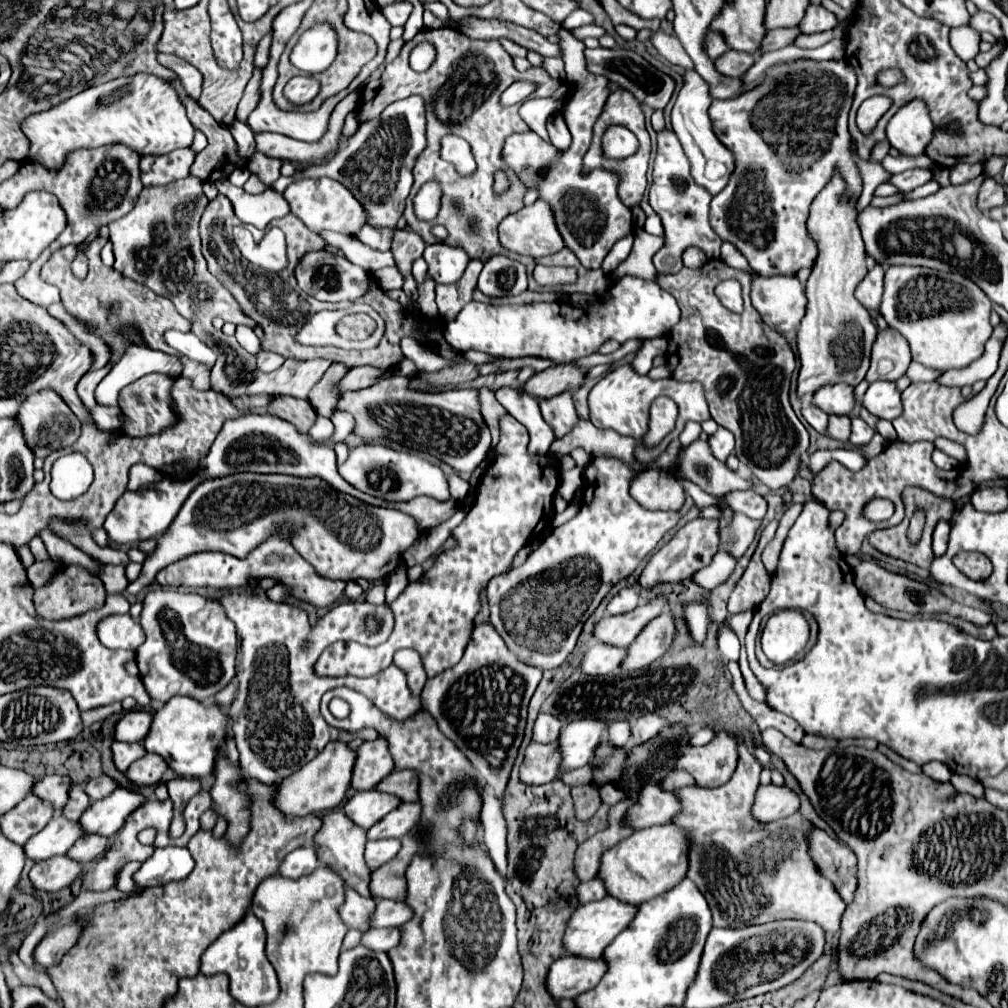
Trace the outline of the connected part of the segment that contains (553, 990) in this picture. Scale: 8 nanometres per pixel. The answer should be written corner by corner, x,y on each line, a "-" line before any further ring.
567,954
551,964
545,980
545,988
557,1000
575,998
595,988
605,972
607,972
605,962
601,958
587,960
587,958
577,958

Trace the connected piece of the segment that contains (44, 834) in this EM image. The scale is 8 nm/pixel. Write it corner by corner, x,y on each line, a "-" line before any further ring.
55,814
45,826
45,830
37,832
33,838
29,838
29,842
25,842
23,852
29,860
41,862
65,854
73,846
73,842
81,836
83,834
77,822
69,822
61,814

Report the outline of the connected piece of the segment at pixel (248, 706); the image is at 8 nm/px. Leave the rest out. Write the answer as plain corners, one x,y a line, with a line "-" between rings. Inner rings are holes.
249,582
247,588
243,590
233,590
229,594
225,594
221,598
221,604
225,608
225,614
235,622
237,626
237,638
239,638
239,652
237,652
237,696
233,700
233,704
227,710
227,718
231,720
231,730
237,742
237,750
239,750
239,758
241,758
241,766
245,768
245,772
259,780
261,784
273,784
283,776
289,776
293,770
303,768
309,760
313,760
331,740
337,740
337,736
347,736
349,740
355,738
363,738
369,740
365,736
367,730
361,730
359,734
349,734
345,730
337,730
333,726
329,726
321,712
319,712
319,702
321,696
337,686
347,686
347,688
355,688
361,690
367,698
371,698
375,702
375,706
379,706
385,714
389,714
391,718
399,718
405,720
409,718
409,714
415,714
421,708
421,700
417,700
417,696
411,694
409,686
407,686
407,678
405,672
397,666
389,666
385,672
379,672
373,678
355,678
355,676
347,676
347,678
319,678
313,674
313,664
317,662
319,654
333,642
337,640
359,640
359,638
387,638
393,630
393,612
385,606
373,606
367,602
343,602
339,606
335,606
329,612
329,622
324,622
322,617
315,626
309,624
307,620
307,612
303,612
301,608
293,608
285,602
271,602
267,600
265,592
257,588
257,582
-
367,616
377,618
379,622
379,630
377,632
367,632
365,628
365,620

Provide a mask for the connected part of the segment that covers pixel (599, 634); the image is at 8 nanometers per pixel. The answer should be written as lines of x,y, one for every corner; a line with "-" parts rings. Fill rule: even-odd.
655,598
645,606
637,606
635,610
621,614
621,616
603,616
595,628
593,628
593,638
611,646
629,646
637,634
643,630
647,622
651,622
657,614
665,610
665,600

